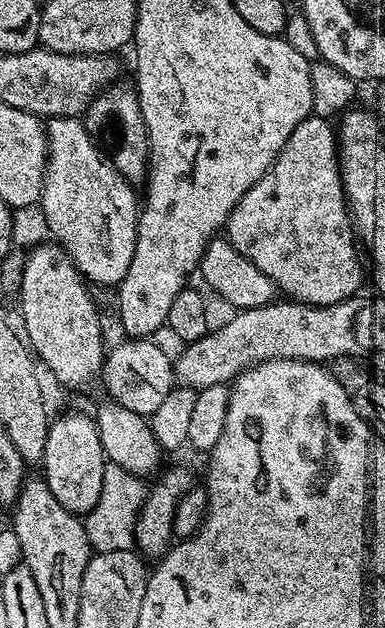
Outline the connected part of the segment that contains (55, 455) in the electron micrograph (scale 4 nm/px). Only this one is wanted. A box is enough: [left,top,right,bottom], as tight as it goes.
[40,412,108,518]

